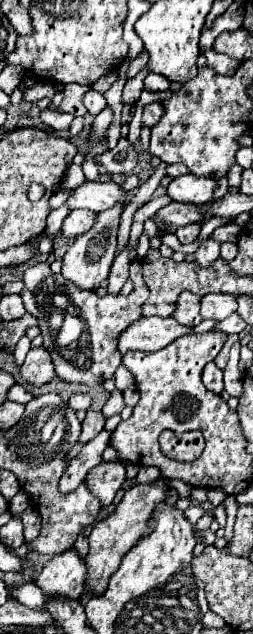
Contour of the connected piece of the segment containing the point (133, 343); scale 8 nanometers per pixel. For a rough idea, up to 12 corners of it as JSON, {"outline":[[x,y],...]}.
{"outline":[[144,317],[120,335],[120,353],[164,349],[192,327]]}

